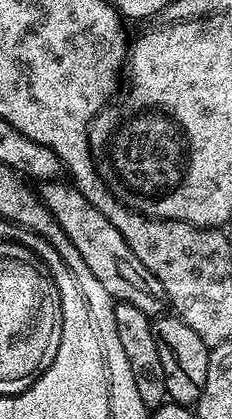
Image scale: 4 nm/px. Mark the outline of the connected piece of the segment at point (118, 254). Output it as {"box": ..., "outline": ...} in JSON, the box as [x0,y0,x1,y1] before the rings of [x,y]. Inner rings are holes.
{"box":[37,182,167,318],"outline":[[[47,182],[38,189],[37,195],[51,211],[51,217],[65,230],[67,243],[76,256],[89,266],[89,270],[99,281],[100,288],[116,301],[131,303],[150,318],[155,318],[164,311],[167,295],[161,282],[139,261],[137,254],[129,248],[129,242],[121,238],[121,230],[79,193],[70,182]]]}

